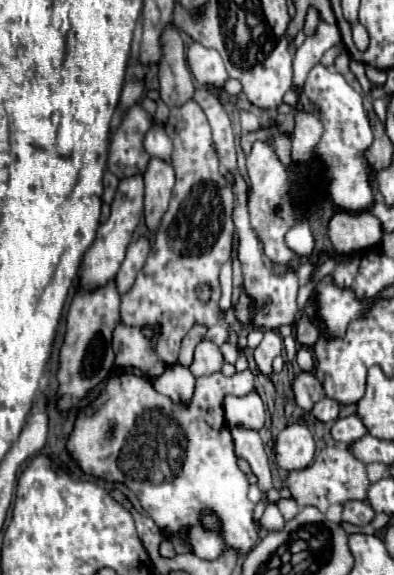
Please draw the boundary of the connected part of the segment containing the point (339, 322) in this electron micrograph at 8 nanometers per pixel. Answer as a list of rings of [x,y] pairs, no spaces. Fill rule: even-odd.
[[[330,277],[316,285],[314,295],[320,303],[318,317],[322,317],[322,327],[326,327],[326,331],[332,331],[332,335],[344,335],[348,323],[362,317],[364,311],[374,303],[358,301],[350,289],[336,287]]]

